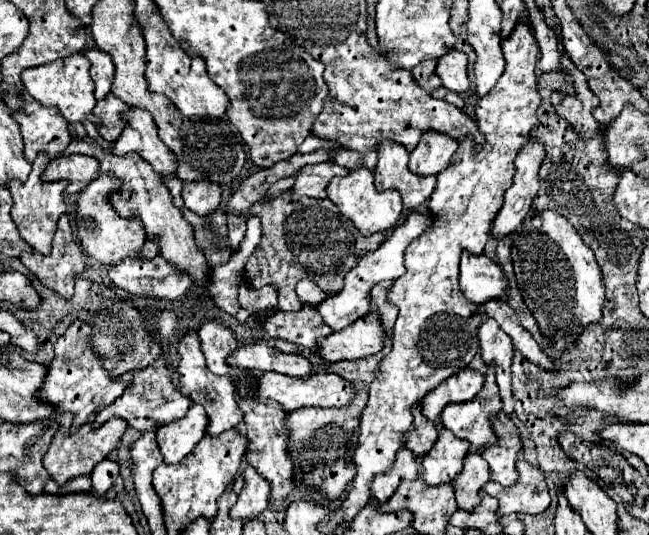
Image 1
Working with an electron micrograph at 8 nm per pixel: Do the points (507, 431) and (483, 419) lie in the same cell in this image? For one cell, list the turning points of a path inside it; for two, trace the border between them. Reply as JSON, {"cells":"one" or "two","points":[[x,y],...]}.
{"cells":"two","points":[[480,450],[482,450],[485,446],[498,444],[497,435],[494,433],[493,420],[495,419],[495,416],[502,411]]}

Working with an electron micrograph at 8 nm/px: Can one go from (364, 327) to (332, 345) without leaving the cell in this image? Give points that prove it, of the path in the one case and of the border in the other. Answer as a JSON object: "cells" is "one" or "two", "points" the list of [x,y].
{"cells":"one","points":[[349,340]]}

